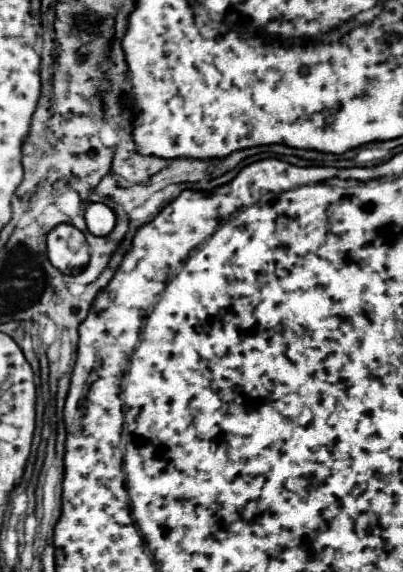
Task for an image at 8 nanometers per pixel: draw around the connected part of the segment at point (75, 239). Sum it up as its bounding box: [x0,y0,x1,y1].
[48,223,90,273]

